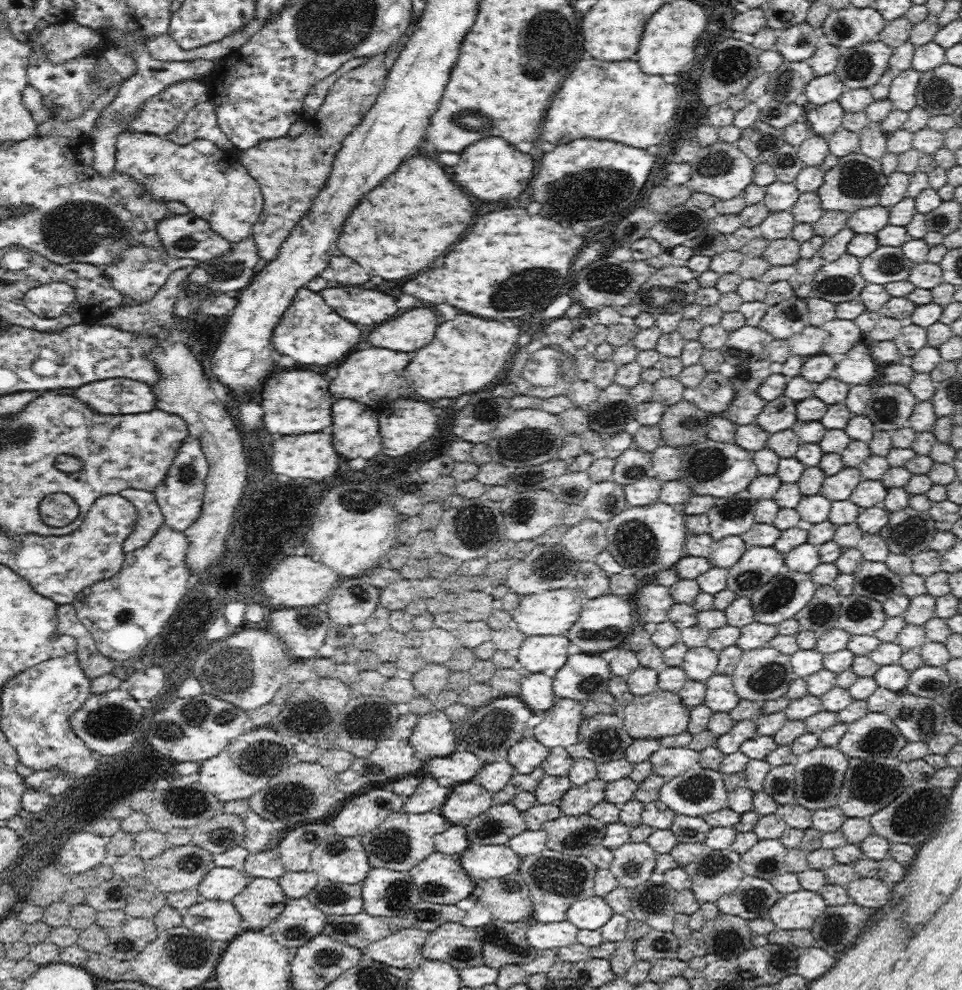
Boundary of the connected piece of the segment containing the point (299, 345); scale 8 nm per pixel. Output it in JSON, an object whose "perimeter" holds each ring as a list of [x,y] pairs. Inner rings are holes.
{"perimeter":[[[307,286],[299,288],[292,304],[285,310],[284,316],[280,317],[280,324],[276,324],[272,334],[272,346],[280,354],[292,356],[296,362],[302,364],[332,364],[340,358],[344,358],[354,344],[360,340],[360,330],[350,322],[338,316],[324,298],[310,290]]]}

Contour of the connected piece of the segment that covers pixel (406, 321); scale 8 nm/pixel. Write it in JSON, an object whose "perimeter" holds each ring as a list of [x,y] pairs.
{"perimeter":[[[414,308],[370,332],[368,342],[378,348],[412,352],[430,344],[438,322],[430,308]]]}

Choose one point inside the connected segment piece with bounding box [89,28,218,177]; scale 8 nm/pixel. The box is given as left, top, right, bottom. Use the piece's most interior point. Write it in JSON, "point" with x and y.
{"point":[153,76]}

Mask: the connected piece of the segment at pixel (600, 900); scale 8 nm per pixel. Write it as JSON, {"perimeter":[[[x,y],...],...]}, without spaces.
{"perimeter":[[[594,895],[572,903],[567,910],[566,919],[580,930],[596,930],[604,926],[613,914],[605,897]]]}

